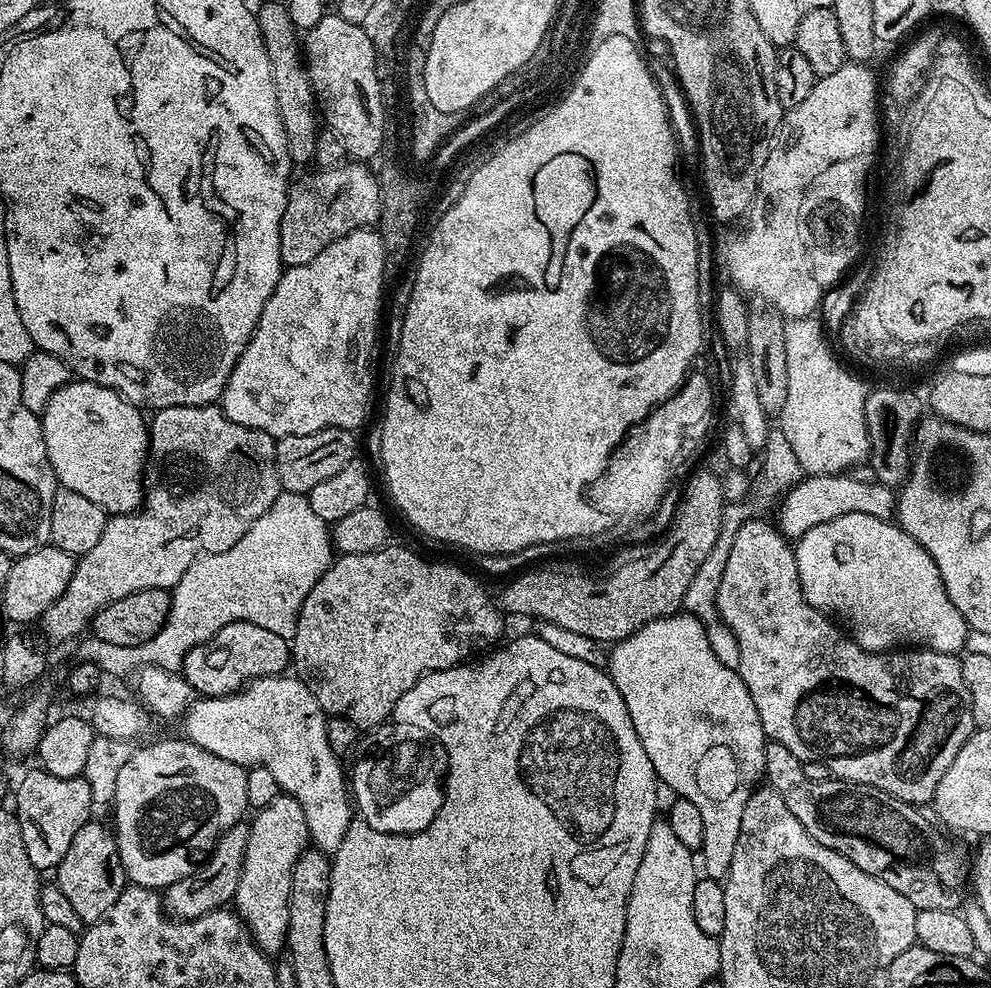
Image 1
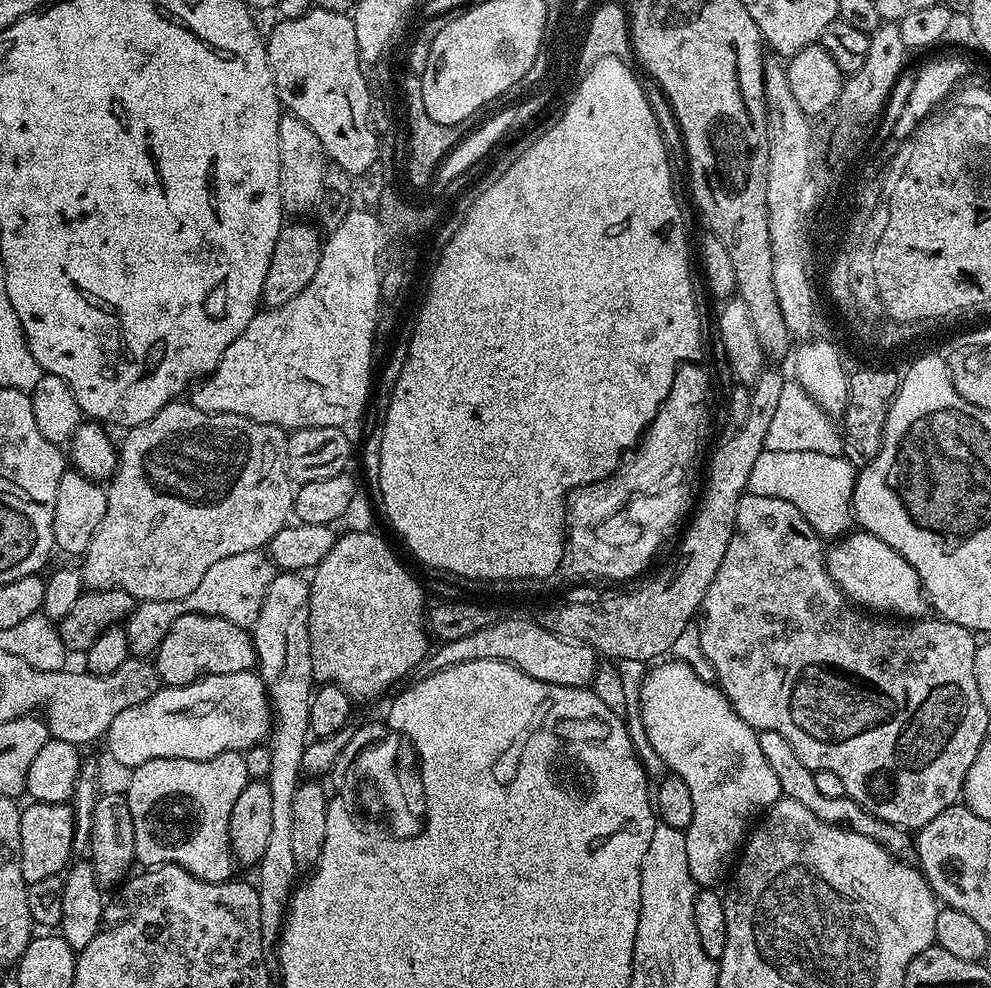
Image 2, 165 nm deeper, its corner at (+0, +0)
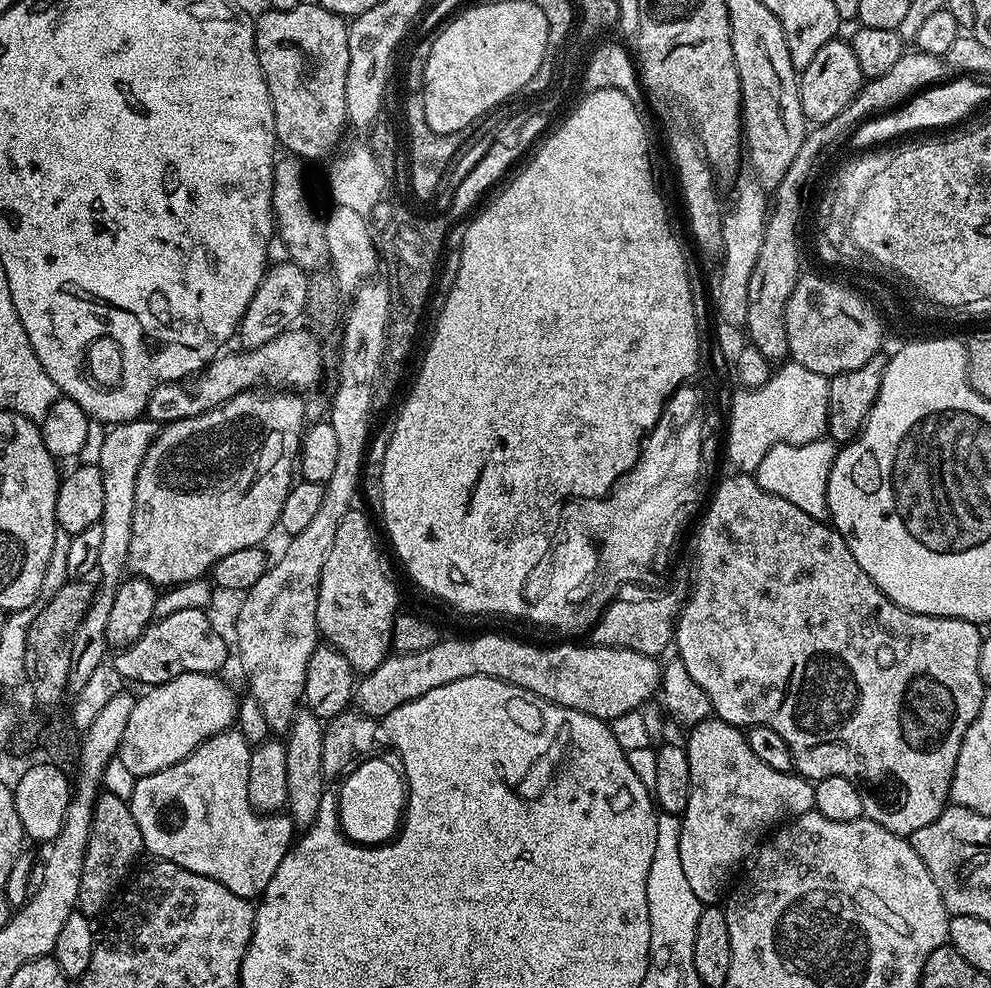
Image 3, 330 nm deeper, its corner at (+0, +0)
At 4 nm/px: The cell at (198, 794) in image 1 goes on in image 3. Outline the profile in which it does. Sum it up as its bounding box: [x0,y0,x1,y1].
[130,730,294,901]

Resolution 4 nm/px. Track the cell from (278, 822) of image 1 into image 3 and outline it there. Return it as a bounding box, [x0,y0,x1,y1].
[354,632,662,722]

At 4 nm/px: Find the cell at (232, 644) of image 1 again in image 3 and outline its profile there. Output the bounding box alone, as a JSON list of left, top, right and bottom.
[114,608,230,686]

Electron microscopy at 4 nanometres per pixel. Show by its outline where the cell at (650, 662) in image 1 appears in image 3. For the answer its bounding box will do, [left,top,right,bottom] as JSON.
[680,718,816,906]

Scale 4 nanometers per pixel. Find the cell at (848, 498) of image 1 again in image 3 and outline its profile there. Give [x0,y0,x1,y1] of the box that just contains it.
[754,438,838,521]

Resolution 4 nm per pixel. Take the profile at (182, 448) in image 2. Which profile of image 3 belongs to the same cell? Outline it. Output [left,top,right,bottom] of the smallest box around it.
[127,390,306,590]

